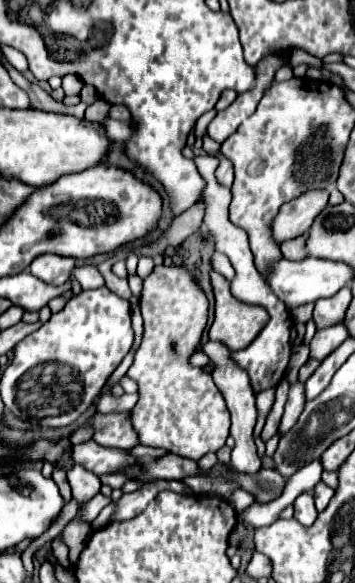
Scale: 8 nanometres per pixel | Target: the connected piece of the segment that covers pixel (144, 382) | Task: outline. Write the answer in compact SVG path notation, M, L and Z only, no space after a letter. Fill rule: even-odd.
M184 265L154 267L144 279L140 311L144 317L144 341L128 369L128 377L138 383L138 403L132 409L132 427L138 433L138 441L192 461L210 451L216 453L230 435L230 411L212 375L190 365L190 357L198 349L208 323L208 299L194 273Z

